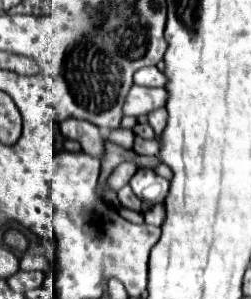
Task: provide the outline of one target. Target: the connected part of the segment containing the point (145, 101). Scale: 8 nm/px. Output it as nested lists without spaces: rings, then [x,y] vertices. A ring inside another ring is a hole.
[[[133,85],[129,95],[125,97],[123,115],[131,115],[131,117],[145,115],[151,109],[165,105],[165,99],[167,99],[165,89],[147,89],[147,87]]]

